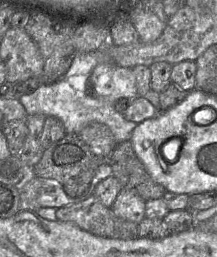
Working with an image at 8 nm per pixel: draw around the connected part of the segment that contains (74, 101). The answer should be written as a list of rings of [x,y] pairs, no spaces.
[[[96,50],[88,53],[76,53],[71,66],[63,77],[51,84],[42,83],[34,92],[23,94],[18,101],[29,116],[43,115],[58,118],[63,123],[66,133],[78,134],[86,125],[93,122],[104,124],[111,130],[118,144],[130,140],[132,132],[138,124],[126,120],[123,114],[115,109],[115,103],[122,98],[136,97],[139,96],[133,69],[118,66],[111,61],[108,54],[104,53],[104,50]]]

